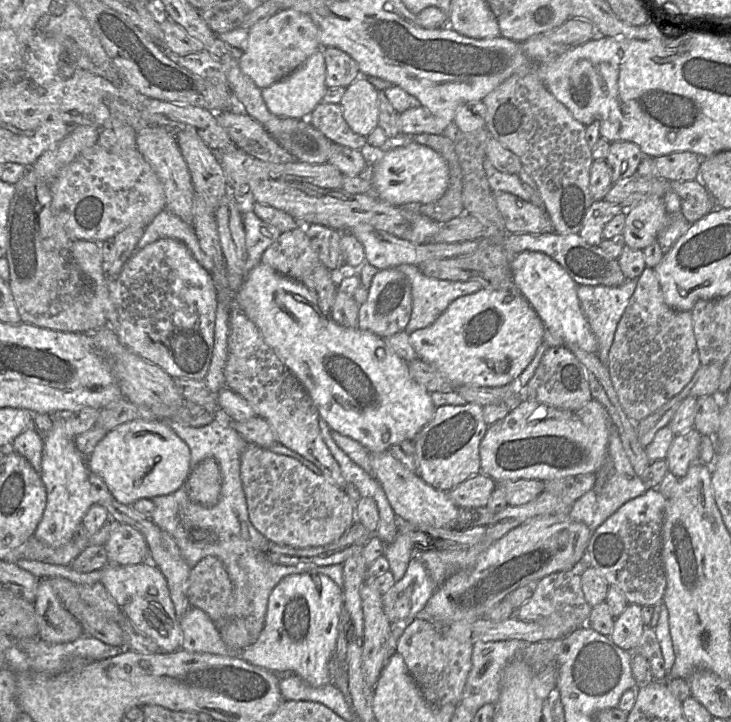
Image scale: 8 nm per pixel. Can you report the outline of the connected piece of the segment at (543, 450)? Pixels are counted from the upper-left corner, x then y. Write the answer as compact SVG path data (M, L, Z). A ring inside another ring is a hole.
M524 399L503 419L488 427L479 445L481 473L497 482L519 479L537 479L543 482L573 476L596 473L605 461L610 429L610 416L605 407L591 399L578 410L562 410Z

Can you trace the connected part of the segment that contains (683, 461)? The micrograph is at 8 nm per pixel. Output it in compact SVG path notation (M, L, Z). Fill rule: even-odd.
M694 428L675 435L666 455L668 470L678 479L684 477L690 465L699 460L701 434Z

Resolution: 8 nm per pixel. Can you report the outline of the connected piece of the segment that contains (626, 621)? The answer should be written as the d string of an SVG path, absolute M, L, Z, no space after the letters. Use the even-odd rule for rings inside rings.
M628 604L622 614L615 618L610 638L620 648L632 651L637 646L645 627L642 606Z

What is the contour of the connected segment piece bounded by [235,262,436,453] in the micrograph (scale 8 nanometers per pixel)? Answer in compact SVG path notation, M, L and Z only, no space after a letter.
M263 263L257 264L251 269L243 283L241 289L235 294L235 305L240 309L250 321L252 321L264 341L269 345L289 371L299 380L312 402L316 406L320 418L322 418L332 431L336 431L343 436L352 438L359 442L370 453L389 450L395 444L404 440L414 441L422 428L427 425L434 416L435 405L431 399L430 393L420 384L418 384L409 374L408 362L400 358L385 342L385 339L376 334L357 328L345 328L333 321L330 315L321 312L317 305L317 300L309 289L302 283L284 275L279 274L270 266Z

